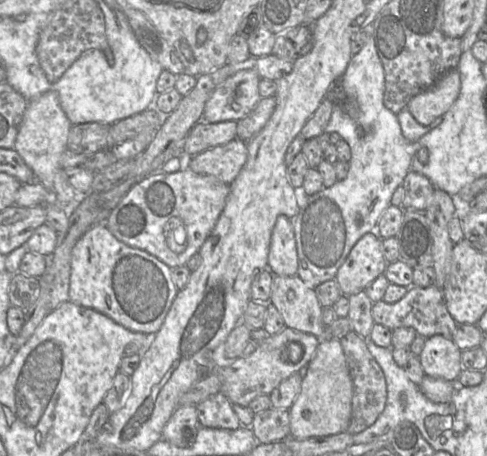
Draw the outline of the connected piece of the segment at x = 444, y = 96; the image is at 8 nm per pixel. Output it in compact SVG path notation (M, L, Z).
M457 68L451 69L433 86L414 96L408 102L407 109L418 123L428 126L451 108L460 88L460 73Z

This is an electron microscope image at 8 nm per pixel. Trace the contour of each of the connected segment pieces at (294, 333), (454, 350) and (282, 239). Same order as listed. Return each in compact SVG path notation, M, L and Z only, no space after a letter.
M286 327L280 333L268 336L250 356L239 357L231 365L217 369L221 380L220 393L232 404L247 407L253 399L270 395L283 380L307 366L319 344L320 339L316 336Z
M434 335L426 339L419 360L427 376L457 382L463 370L461 353L453 340Z
M278 216L273 229L268 266L274 276L295 276L298 272L298 255L293 219Z

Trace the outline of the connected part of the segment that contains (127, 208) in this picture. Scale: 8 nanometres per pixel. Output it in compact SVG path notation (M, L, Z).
M191 169L173 173L158 171L134 185L104 224L128 246L147 251L170 268L180 267L199 252L216 225L229 193L228 184Z

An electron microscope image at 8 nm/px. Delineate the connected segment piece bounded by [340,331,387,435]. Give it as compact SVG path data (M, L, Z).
M351 331L340 340L350 376L353 382L351 420L347 433L358 434L374 424L383 412L387 400L387 384L385 375L368 350L366 340Z

